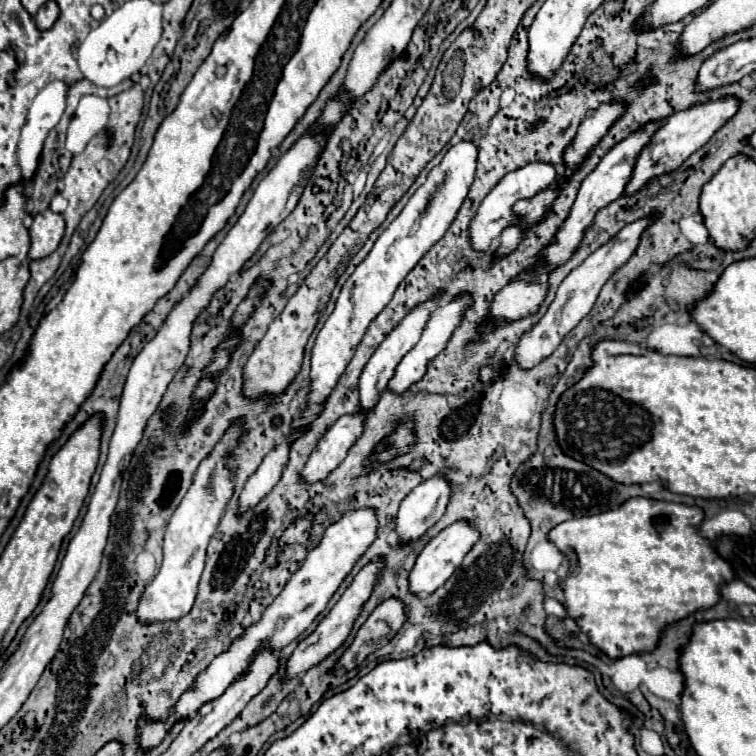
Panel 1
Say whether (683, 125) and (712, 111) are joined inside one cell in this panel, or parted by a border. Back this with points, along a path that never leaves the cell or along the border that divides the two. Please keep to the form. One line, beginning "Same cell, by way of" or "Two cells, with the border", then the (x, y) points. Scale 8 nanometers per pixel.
Same cell, by way of (687, 127)

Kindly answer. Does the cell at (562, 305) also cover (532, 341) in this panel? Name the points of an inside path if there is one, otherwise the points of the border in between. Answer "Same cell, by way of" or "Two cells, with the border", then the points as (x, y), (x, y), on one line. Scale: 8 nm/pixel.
Same cell, by way of (547, 321)

